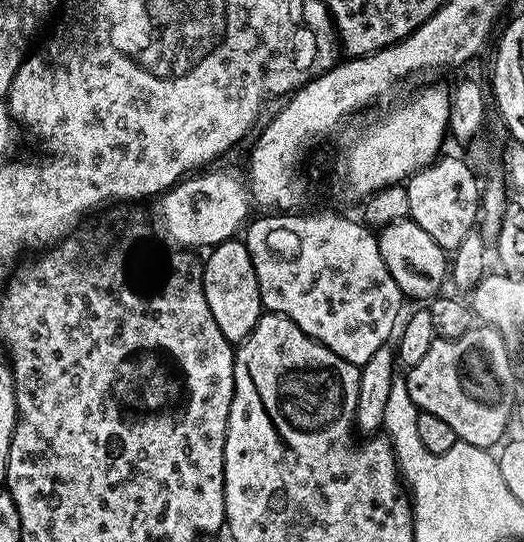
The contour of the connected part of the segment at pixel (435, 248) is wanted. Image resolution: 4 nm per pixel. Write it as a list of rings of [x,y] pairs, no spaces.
[[[409,217],[391,223],[378,232],[379,248],[381,257],[393,273],[393,281],[402,289],[408,300],[424,299],[430,301],[444,290],[443,282],[446,284],[449,279],[449,255],[443,250],[421,225],[417,225]]]

